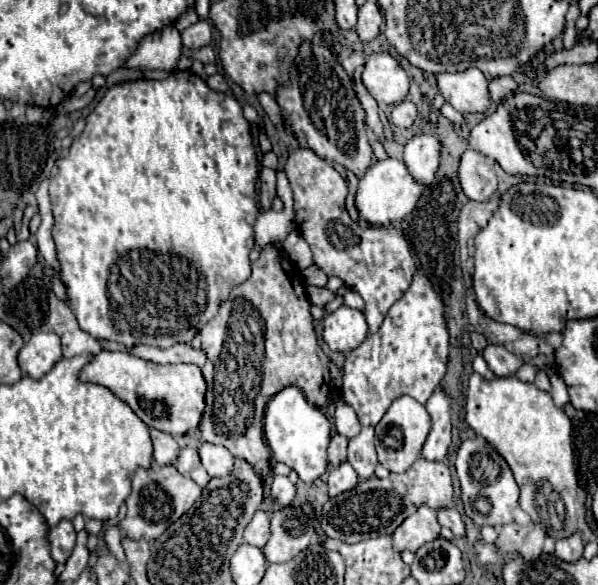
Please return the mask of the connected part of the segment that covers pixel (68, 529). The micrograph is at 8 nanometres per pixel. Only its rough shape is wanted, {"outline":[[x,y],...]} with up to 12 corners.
{"outline":[[70,520],[50,528],[54,562],[64,564],[76,546]]}

